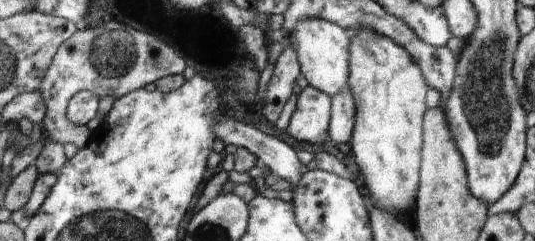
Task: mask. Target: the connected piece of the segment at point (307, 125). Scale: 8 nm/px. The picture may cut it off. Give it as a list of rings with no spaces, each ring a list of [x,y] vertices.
[[[307,86],[298,95],[286,132],[298,141],[321,145],[330,132],[330,96],[314,87]]]

